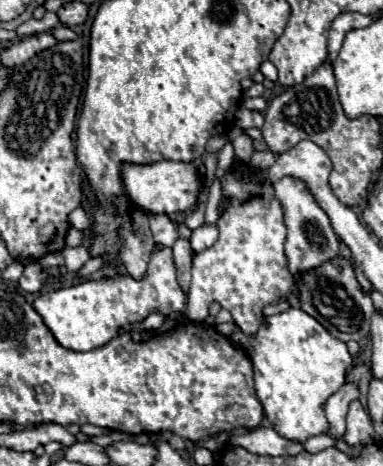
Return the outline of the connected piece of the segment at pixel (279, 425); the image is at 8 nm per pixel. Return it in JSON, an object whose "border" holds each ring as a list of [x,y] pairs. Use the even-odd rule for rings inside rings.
{"border":[[[292,306],[282,314],[264,318],[256,336],[250,338],[254,364],[254,388],[272,428],[292,442],[304,444],[308,438],[326,434],[328,420],[324,404],[344,382],[352,366],[346,344],[308,316],[302,308]]]}

